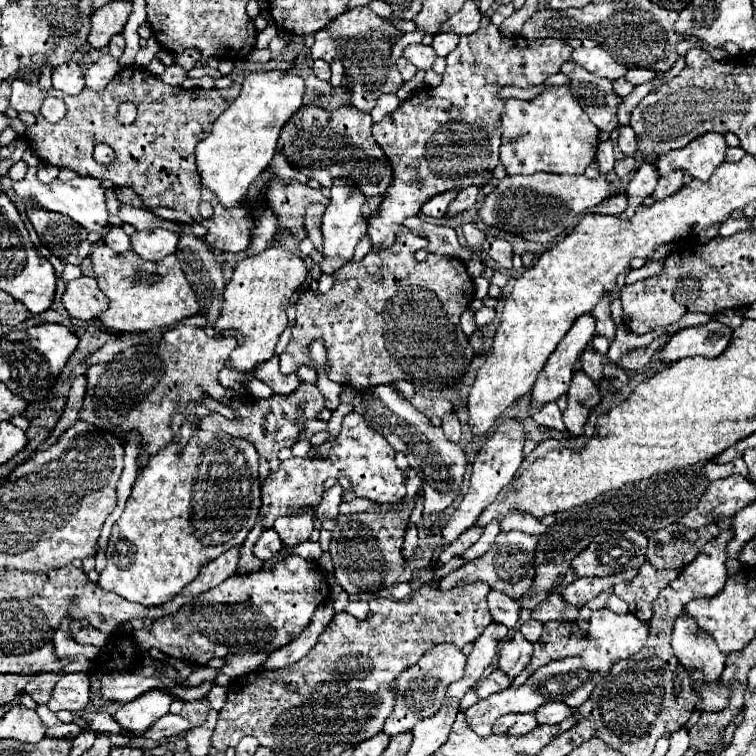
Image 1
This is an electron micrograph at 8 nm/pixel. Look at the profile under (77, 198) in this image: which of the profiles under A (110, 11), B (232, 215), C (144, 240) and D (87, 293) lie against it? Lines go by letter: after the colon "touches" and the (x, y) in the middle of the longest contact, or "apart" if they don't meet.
A: apart
B: touches (90, 177)
C: apart
D: apart

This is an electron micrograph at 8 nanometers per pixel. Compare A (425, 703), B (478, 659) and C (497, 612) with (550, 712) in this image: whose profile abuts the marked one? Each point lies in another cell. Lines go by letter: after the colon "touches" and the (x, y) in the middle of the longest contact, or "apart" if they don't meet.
A: apart
B: apart
C: apart

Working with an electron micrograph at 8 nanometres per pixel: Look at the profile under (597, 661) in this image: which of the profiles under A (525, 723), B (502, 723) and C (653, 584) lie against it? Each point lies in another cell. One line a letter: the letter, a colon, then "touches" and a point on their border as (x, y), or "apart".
A: touches (525, 712)
B: touches (498, 718)
C: touches (638, 618)

